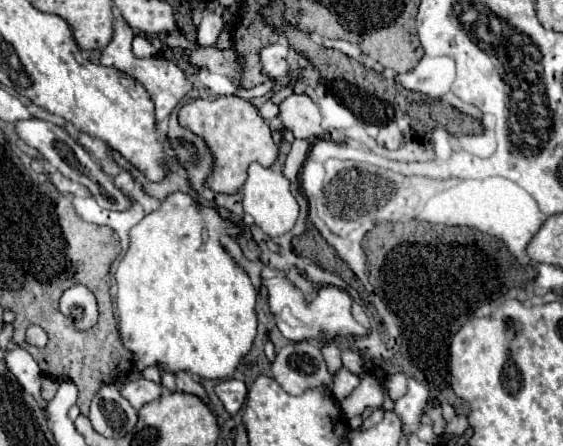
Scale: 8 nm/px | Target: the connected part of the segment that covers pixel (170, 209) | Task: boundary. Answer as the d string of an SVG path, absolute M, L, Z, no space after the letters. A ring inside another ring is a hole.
M185 192L169 194L157 210L129 230L129 250L117 268L117 314L123 344L133 352L137 368L161 366L163 370L191 370L209 380L221 380L235 372L241 358L251 350L257 334L257 288L245 266L223 246L221 236L237 238L241 226L221 218L215 208L197 204Z

